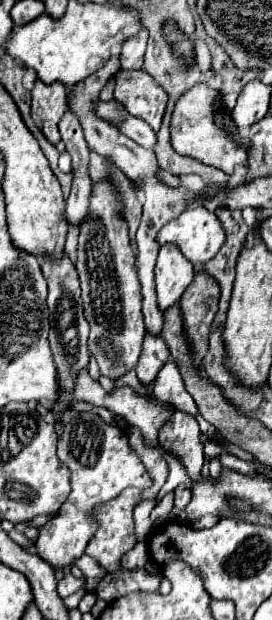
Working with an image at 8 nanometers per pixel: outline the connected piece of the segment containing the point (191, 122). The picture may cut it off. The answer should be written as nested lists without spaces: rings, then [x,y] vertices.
[[[196,83],[188,91],[184,91],[182,97],[176,101],[176,107],[172,111],[170,141],[172,141],[172,149],[178,155],[198,159],[204,165],[222,169],[224,173],[232,175],[238,169],[238,165],[248,163],[248,153],[242,151],[240,147],[234,147],[234,141],[220,127],[214,127],[212,105],[214,105],[214,99],[218,99],[218,97],[220,97],[220,91],[216,91],[204,83]]]

